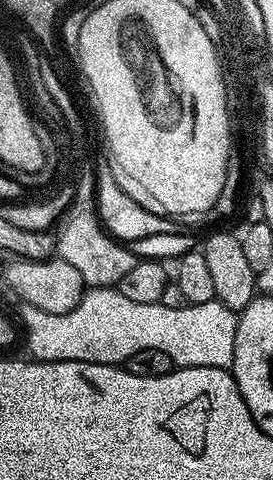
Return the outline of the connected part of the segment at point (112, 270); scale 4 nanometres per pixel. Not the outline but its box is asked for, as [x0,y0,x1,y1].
[22,213,238,370]

